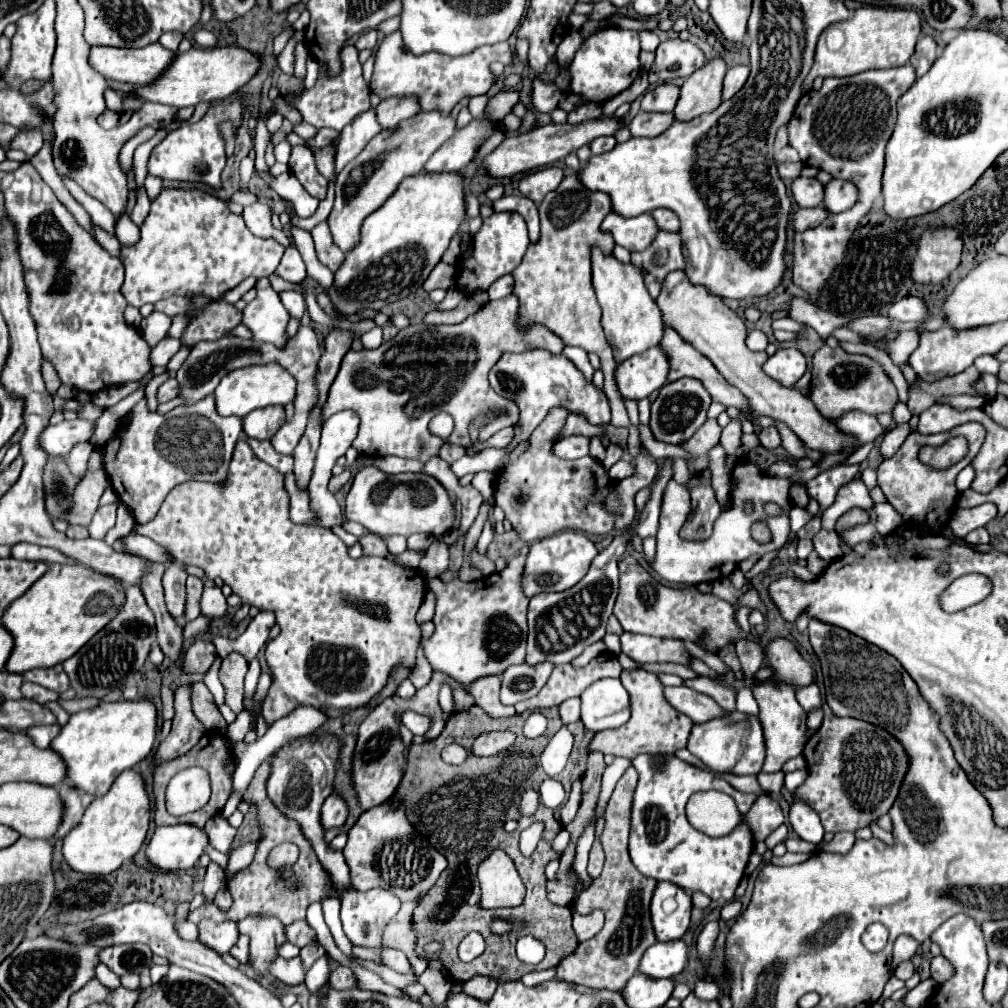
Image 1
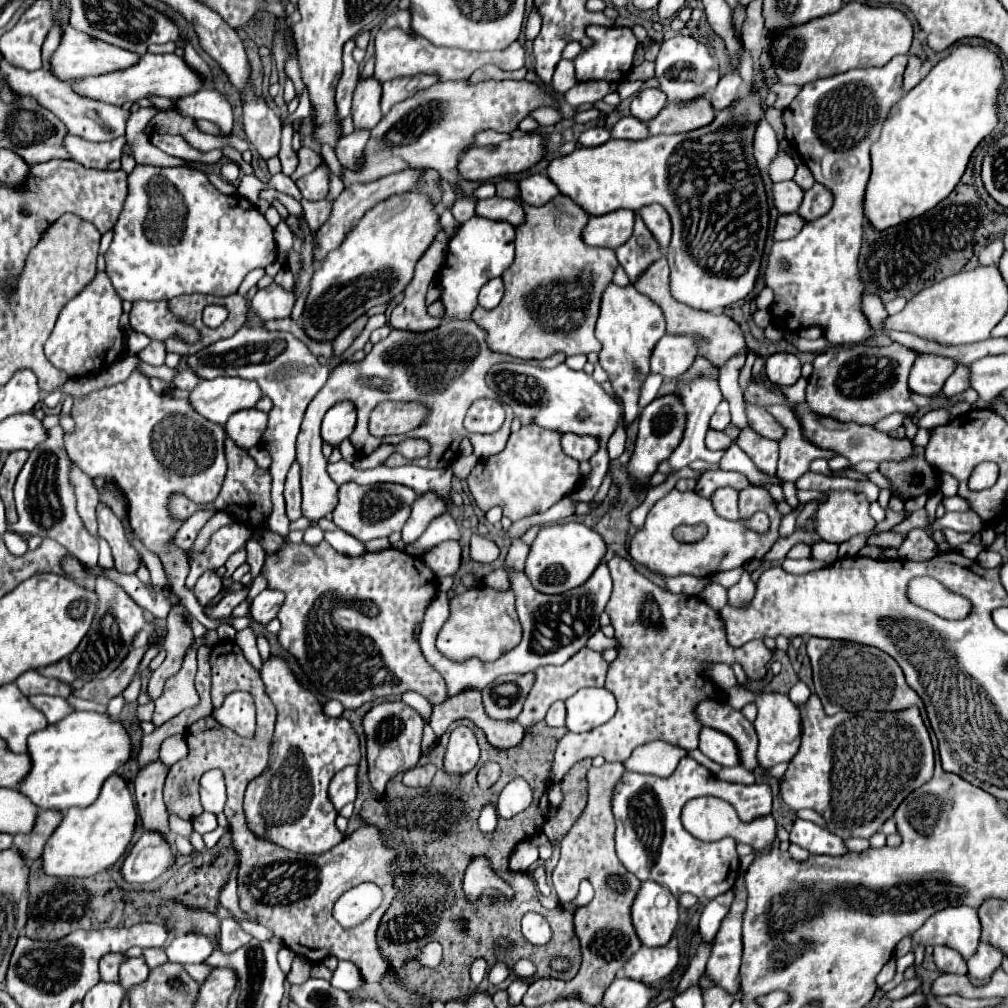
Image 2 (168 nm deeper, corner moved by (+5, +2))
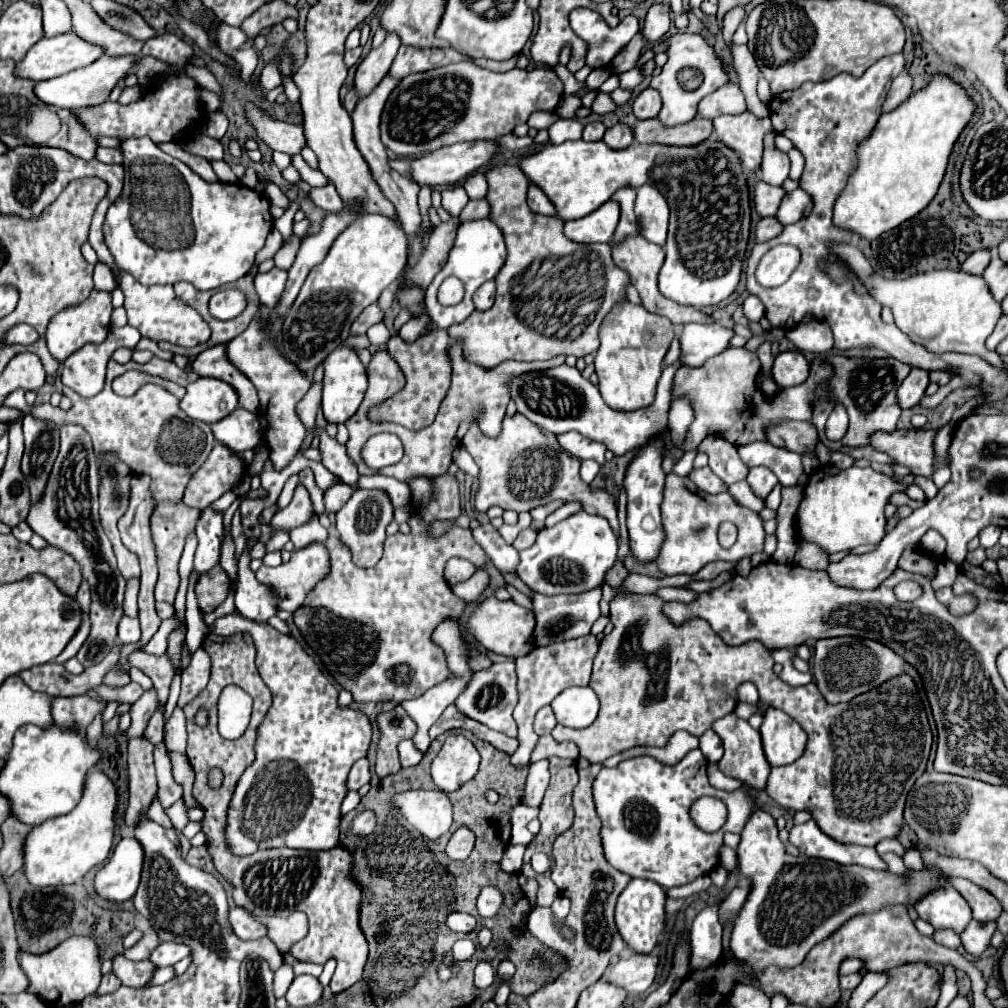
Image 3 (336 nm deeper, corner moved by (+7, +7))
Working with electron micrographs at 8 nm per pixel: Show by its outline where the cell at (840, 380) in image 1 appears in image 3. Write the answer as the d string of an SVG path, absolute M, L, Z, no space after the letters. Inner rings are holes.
M829 357L827 361L835 367L835 375L833 379L827 381L827 385L823 385L821 393L831 389L837 401L845 405L849 413L849 431L841 441L829 441L825 437L825 421L829 413L833 411L833 403L827 403L825 399L821 399L817 401L813 409L813 419L811 419L811 423L819 431L821 443L829 451L837 451L841 447L869 447L869 437L873 433L877 431L893 433L897 429L897 419L901 415L901 409L897 409L897 403L895 403L895 395L897 395L901 381L909 375L911 367L901 365L901 361L893 361L893 359L871 361L871 359L859 359L859 357Z

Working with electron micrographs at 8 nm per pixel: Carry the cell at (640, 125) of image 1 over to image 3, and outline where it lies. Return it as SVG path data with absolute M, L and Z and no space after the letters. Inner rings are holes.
M615 125L607 129L603 141L609 149L627 149L633 143L633 131L627 125Z

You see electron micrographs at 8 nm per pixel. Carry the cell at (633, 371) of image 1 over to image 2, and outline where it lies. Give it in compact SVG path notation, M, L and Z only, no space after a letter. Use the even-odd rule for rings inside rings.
M665 334L651 352L649 374L677 378L691 366L697 352L697 338Z

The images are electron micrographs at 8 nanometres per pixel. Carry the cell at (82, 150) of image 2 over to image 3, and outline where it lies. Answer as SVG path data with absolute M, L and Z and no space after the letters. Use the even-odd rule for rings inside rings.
M99 147L97 149L97 159L103 161L103 163L117 163L117 165L123 163L123 157L121 157L119 149L103 149L103 147Z

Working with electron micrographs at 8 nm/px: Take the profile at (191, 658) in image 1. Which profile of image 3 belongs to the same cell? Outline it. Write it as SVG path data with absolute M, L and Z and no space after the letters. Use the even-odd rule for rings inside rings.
M145 691L141 695L139 701L135 701L133 705L133 717L131 717L131 725L127 731L123 731L123 735L127 735L129 739L131 737L143 737L143 731L149 723L149 717L155 713L155 707L157 707L157 695L155 691Z

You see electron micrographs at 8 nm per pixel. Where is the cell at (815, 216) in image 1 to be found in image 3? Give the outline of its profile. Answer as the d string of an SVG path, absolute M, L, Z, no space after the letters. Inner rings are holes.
M765 217L765 219L761 219L759 223L757 223L757 227L755 227L755 241L757 243L765 243L765 241L769 241L769 239L773 239L777 233L781 233L781 223L779 221L775 221L773 217Z

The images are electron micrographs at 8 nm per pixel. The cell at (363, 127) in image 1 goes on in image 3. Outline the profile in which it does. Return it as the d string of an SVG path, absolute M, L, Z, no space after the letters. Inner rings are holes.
M387 33L385 41L377 49L371 49L369 55L361 61L355 75L355 89L359 91L359 97L363 97L365 93L371 93L381 81L381 77L387 75L393 63L393 57L399 51L399 45L401 45L401 39L395 33Z

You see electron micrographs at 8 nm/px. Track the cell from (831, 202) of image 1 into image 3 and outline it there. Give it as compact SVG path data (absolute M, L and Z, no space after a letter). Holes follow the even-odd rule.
M795 189L791 193L787 193L781 203L779 203L779 211L775 215L775 219L781 225L789 225L789 223L797 223L801 217L807 217L813 209L813 203L809 201L807 193L803 189Z

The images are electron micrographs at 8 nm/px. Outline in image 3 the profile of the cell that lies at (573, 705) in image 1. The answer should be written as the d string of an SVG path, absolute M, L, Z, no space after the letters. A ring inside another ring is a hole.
M549 705L537 711L537 715L535 715L535 723L533 723L533 729L535 729L537 735L547 735L547 733L551 733L551 729L553 729L555 725L557 725L557 721L555 721L553 711L551 711Z

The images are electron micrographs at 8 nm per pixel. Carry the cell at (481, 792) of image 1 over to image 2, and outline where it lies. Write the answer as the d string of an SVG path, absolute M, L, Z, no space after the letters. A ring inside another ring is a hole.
M539 722L535 726L533 734L525 734L521 744L507 748L507 750L493 748L487 742L487 736L481 728L473 726L473 732L479 740L481 758L471 772L465 772L459 776L445 772L443 748L447 748L447 738L449 738L449 732L445 732L437 740L437 744L431 748L431 752L421 756L421 760L419 760L419 764L435 762L435 766L437 766L437 774L427 788L409 788L401 782L399 776L395 776L387 782L383 800L367 798L361 808L363 820L367 824L379 826L383 838L387 842L399 846L399 850L403 854L403 862L401 862L401 866L397 870L397 878L395 878L397 896L379 926L379 934L377 934L379 948L391 960L393 972L399 974L399 982L407 984L409 988L417 988L425 998L435 996L443 1002L465 996L473 990L473 982L469 978L469 966L475 956L483 956L489 966L499 960L507 962L507 966L511 970L507 980L501 982L499 986L493 986L489 980L481 982L479 990L485 990L489 994L495 994L497 990L505 990L515 980L513 966L521 958L527 958L535 964L535 968L537 968L535 978L553 976L553 978L561 978L561 980L571 980L581 966L581 948L579 948L579 938L573 928L573 912L565 910L565 908L555 908L555 910L543 908L537 898L533 878L527 876L527 872L513 872L509 868L509 858L511 858L515 846L523 838L537 836L537 832L541 832L547 822L547 814L549 814L547 802L549 800L545 794L549 790L549 774L551 774L553 754L555 754L555 748L557 748L557 742L561 740L561 736L567 734L567 728L565 726L549 728L545 722ZM487 760L499 762L503 772L501 772L501 778L491 788L481 790L475 776L477 776L479 766L485 764ZM515 776L523 776L531 784L533 806L527 812L523 812L517 822L515 820L499 822L499 828L493 834L483 834L477 828L477 818L479 818L481 810L489 802L497 804L499 792ZM451 786L453 786L453 798L451 798ZM525 814L529 814L529 816L525 816ZM415 848L417 848L417 856L407 858L403 850L415 850ZM479 854L487 854L487 858L491 858L493 870L501 878L505 878L505 882L509 886L513 886L513 890L515 890L515 898L511 902L501 902L501 908L489 908L489 906L485 906L485 902L477 902L475 906L471 906L465 900L463 874L465 874L465 868L471 862L471 858L479 856ZM525 912L539 912L541 916L547 918L547 922L551 924L551 930L553 930L553 936L547 944L535 946L523 938L521 918ZM461 922L465 922L463 928L459 926ZM499 938L509 938L513 942L513 946L499 948L495 944ZM431 940L437 940L443 946L441 964L437 968L425 968L425 966L415 964L413 962L415 950ZM555 958L565 958L571 964L569 970L565 970L565 972L555 970L551 966L551 962Z

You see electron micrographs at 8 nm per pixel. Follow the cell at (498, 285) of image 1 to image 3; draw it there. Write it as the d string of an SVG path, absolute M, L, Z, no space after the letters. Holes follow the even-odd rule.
M489 281L485 285L481 285L475 295L473 295L473 303L475 303L475 309L479 311L485 311L485 309L491 309L495 301L495 281Z

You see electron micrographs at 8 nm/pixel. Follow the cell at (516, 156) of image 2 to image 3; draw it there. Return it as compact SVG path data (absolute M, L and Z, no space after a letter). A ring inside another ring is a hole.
M473 141L473 143L457 143L457 145L449 145L449 147L441 147L441 149L423 153L421 157L417 157L409 163L411 181L415 181L417 185L431 185L431 187L455 185L455 183L463 181L467 175L471 175L473 171L477 171L481 165L491 161L495 149L497 149L495 141Z

